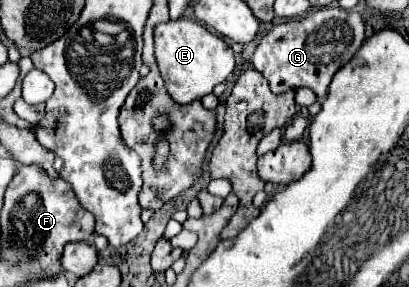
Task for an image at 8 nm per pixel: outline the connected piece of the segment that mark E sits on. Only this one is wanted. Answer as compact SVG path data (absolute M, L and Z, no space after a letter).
M177 19L155 27L155 59L165 79L165 87L175 103L191 103L213 93L213 87L223 83L235 69L233 49L197 21Z

